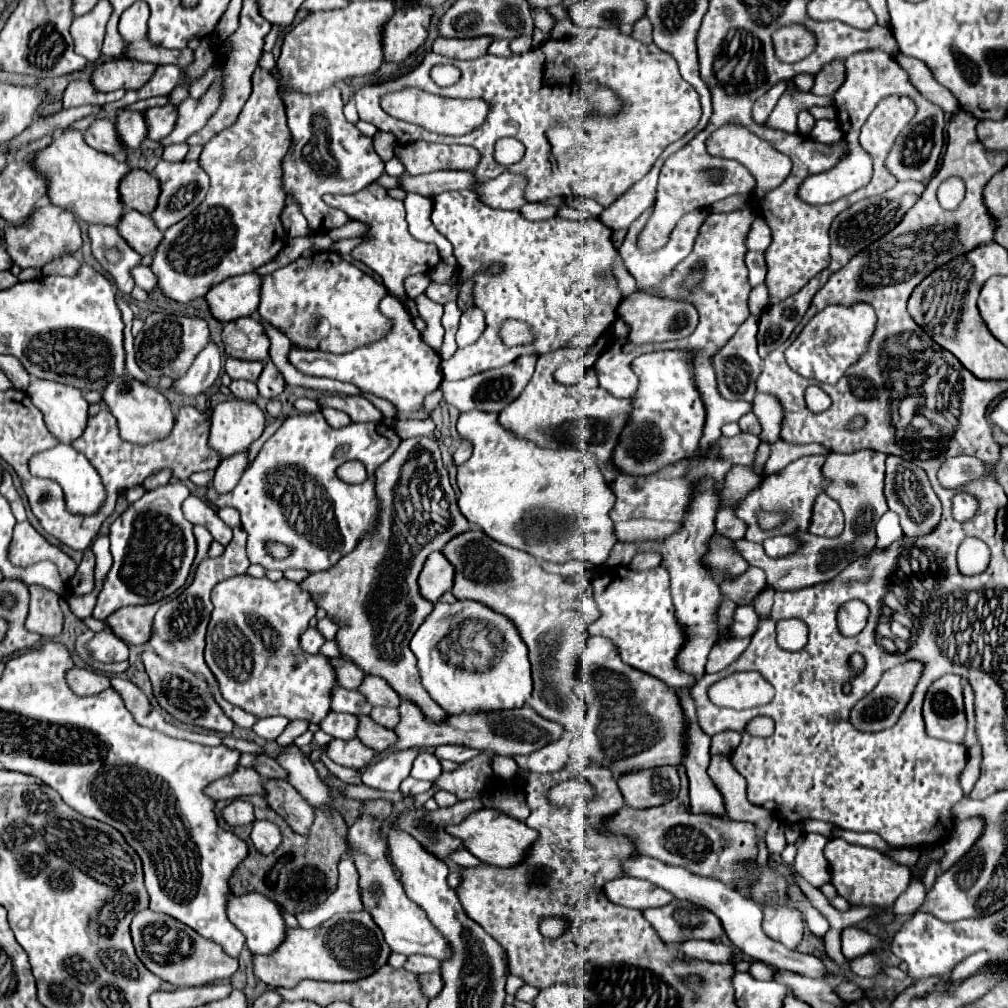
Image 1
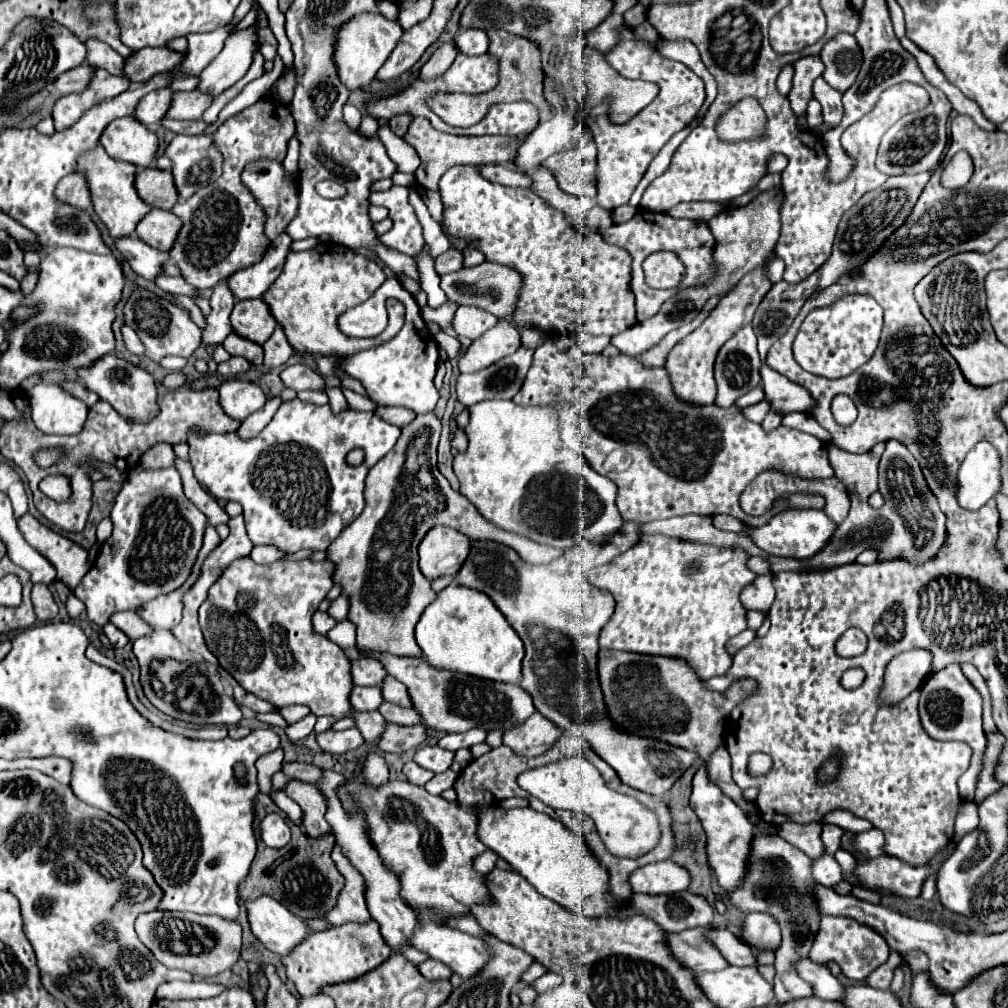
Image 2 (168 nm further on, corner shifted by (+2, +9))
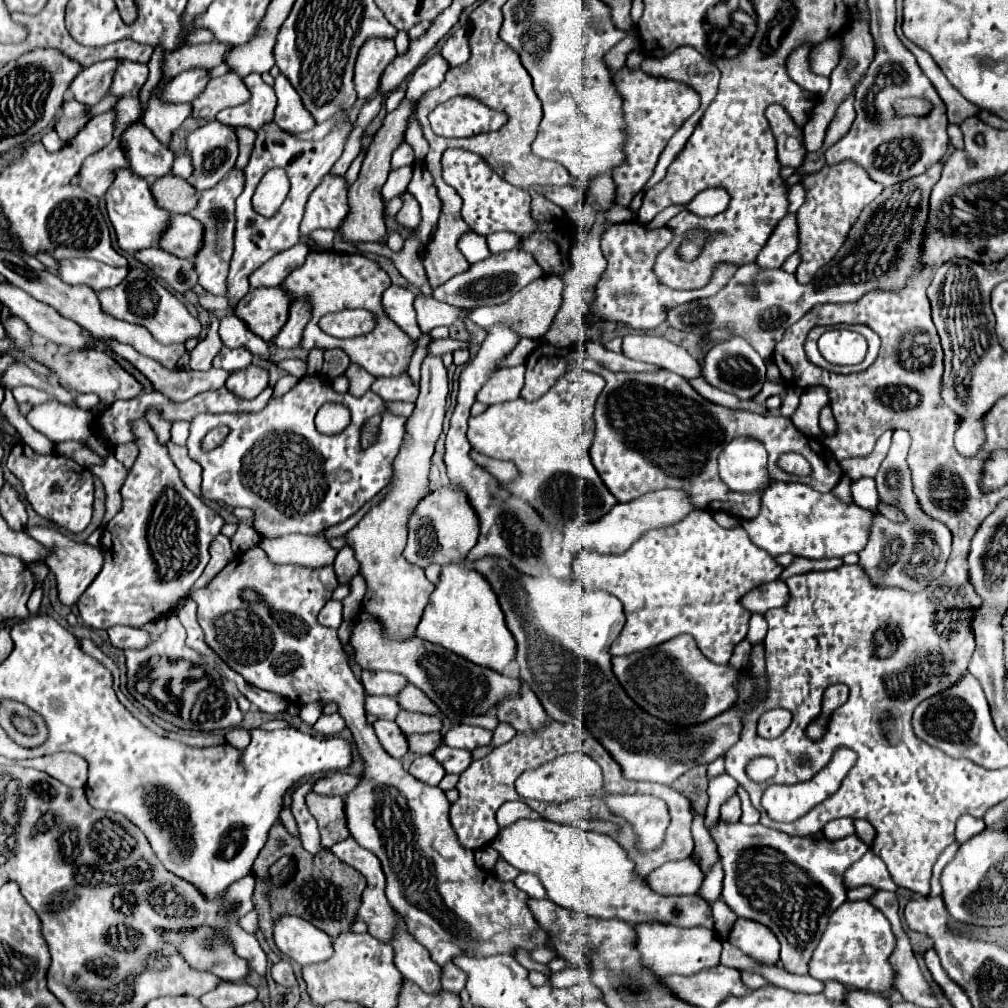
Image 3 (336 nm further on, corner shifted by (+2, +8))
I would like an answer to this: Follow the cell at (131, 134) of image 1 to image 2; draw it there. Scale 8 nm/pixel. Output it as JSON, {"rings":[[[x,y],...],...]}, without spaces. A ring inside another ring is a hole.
{"rings":[[[162,87],[162,89],[148,93],[140,101],[140,107],[136,107],[136,113],[134,113],[136,119],[140,119],[146,127],[158,127],[160,119],[164,119],[166,111],[170,109],[172,95],[174,91],[170,87]]]}

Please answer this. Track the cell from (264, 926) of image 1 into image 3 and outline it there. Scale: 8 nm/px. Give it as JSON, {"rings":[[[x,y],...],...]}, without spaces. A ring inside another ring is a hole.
{"rings":[[[274,916],[274,944],[302,966],[332,956],[332,938],[298,916]]]}

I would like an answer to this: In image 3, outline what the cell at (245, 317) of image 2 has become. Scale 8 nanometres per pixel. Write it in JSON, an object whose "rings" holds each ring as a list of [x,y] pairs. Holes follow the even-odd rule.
{"rings":[[[280,286],[256,288],[238,302],[234,314],[244,320],[244,324],[256,336],[262,336],[262,340],[270,342],[288,320],[288,308],[290,300]]]}

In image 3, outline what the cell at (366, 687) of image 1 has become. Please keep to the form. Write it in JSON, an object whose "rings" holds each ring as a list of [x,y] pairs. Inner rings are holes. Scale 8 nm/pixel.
{"rings":[[[412,684],[408,688],[404,688],[404,692],[400,692],[400,696],[396,696],[398,704],[404,708],[404,710],[410,710],[410,712],[422,712],[422,714],[436,714],[440,716],[440,710],[430,702],[430,698],[414,688]]]}

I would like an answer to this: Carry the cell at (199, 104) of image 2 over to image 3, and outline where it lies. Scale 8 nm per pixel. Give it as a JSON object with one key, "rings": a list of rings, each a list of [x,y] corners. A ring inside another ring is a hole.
{"rings":[[[224,74],[220,78],[212,78],[204,92],[192,102],[192,118],[196,120],[214,120],[214,116],[228,108],[238,106],[248,100],[248,88],[244,86],[238,74]]]}

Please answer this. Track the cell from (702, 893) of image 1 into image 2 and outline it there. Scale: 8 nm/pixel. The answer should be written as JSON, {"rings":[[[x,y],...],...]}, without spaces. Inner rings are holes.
{"rings":[[[802,959],[796,969],[800,971],[800,977],[806,979],[812,985],[812,991],[820,999],[828,1001],[842,1001],[846,995],[844,985],[828,971],[828,967],[816,967],[810,959]]]}

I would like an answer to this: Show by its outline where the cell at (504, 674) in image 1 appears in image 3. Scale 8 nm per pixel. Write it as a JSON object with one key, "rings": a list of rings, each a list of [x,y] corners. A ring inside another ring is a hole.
{"rings":[[[450,564],[442,568],[440,582],[422,614],[416,636],[432,644],[440,644],[446,650],[496,672],[502,672],[516,656],[516,640],[506,626],[496,594],[482,574],[472,572],[464,564]]]}

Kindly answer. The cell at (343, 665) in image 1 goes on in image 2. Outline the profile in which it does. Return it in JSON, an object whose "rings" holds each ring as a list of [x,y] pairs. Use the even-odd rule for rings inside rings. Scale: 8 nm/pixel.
{"rings":[[[356,659],[352,661],[352,679],[354,685],[364,685],[364,687],[382,687],[384,679],[386,679],[386,671],[384,667],[380,667],[380,663],[376,663],[374,659]]]}

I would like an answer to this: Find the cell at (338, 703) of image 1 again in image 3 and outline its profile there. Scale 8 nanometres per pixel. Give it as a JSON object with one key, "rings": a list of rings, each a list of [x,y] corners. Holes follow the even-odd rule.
{"rings":[[[366,696],[366,712],[374,714],[376,718],[394,720],[400,706],[394,696]]]}

